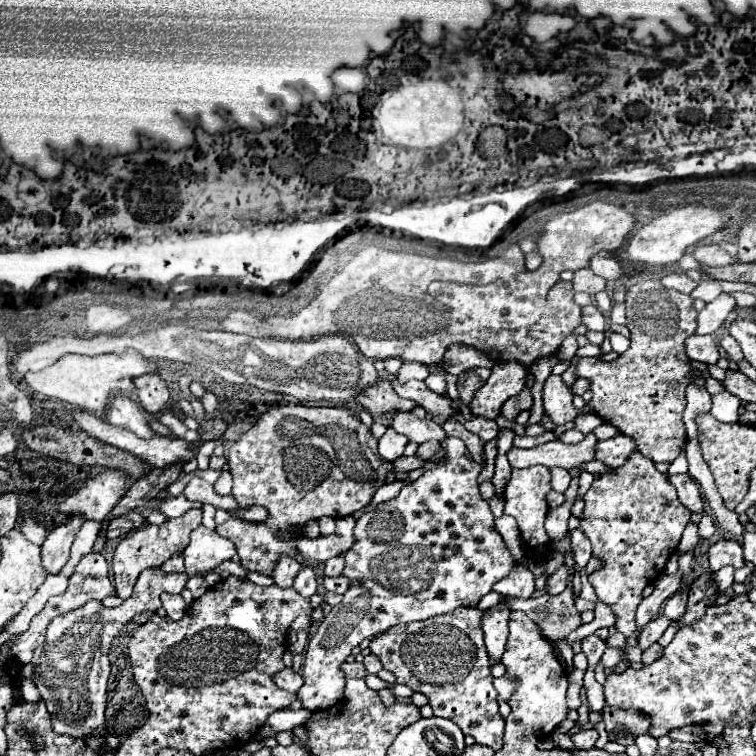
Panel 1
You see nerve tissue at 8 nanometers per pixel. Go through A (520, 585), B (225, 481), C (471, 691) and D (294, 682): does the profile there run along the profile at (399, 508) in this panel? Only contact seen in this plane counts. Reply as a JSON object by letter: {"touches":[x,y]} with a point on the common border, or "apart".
{"A":{"touches":[503,577]},"B":"apart","C":{"touches":[410,622]},"D":{"touches":[302,683]}}

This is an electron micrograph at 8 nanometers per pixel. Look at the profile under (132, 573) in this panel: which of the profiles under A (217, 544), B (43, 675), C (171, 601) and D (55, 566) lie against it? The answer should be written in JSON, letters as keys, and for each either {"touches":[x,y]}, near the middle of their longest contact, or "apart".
{"A":{"touches":[190,538]},"B":{"touches":[137,578]},"C":"apart","D":"apart"}

